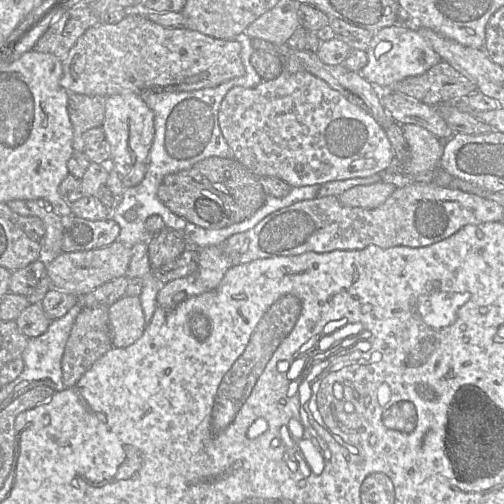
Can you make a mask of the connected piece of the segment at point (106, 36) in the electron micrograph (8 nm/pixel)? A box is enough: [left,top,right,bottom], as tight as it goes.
[61,8,245,97]

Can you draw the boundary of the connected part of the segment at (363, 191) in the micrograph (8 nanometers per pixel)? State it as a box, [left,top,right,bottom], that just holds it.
[337,182,396,209]

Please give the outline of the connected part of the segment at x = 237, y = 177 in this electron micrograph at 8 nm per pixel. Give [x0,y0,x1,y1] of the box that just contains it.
[157,156,266,229]

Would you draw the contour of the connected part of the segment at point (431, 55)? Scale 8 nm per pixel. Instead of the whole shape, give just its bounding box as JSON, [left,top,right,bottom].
[359,23,441,91]

